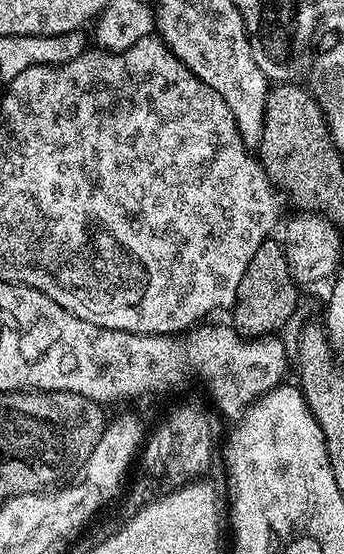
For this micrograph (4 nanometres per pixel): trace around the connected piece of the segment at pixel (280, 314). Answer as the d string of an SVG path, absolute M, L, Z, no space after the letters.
M277 238L263 241L260 249L252 253L244 277L240 277L240 289L236 289L236 301L232 308L232 326L239 335L247 337L270 337L289 321L298 307L299 284L290 276L284 249Z

